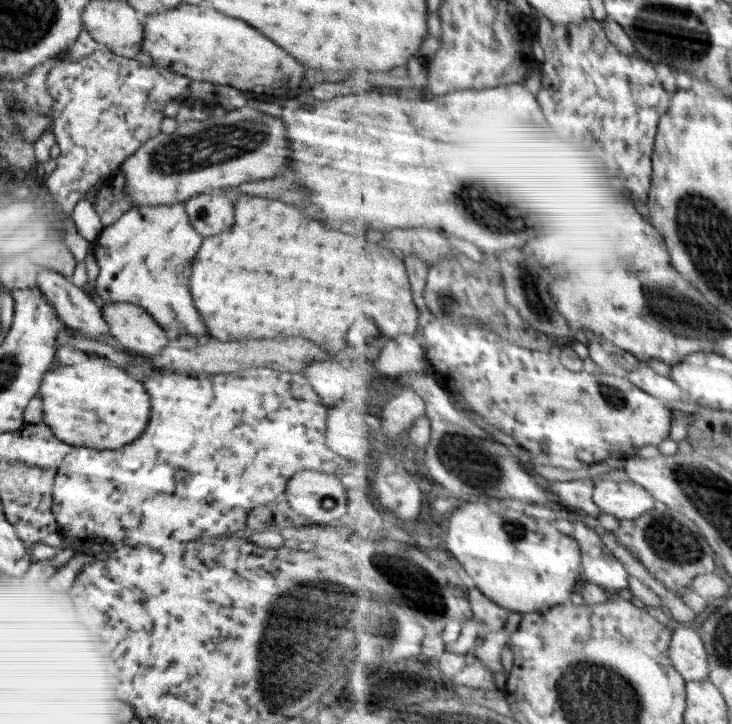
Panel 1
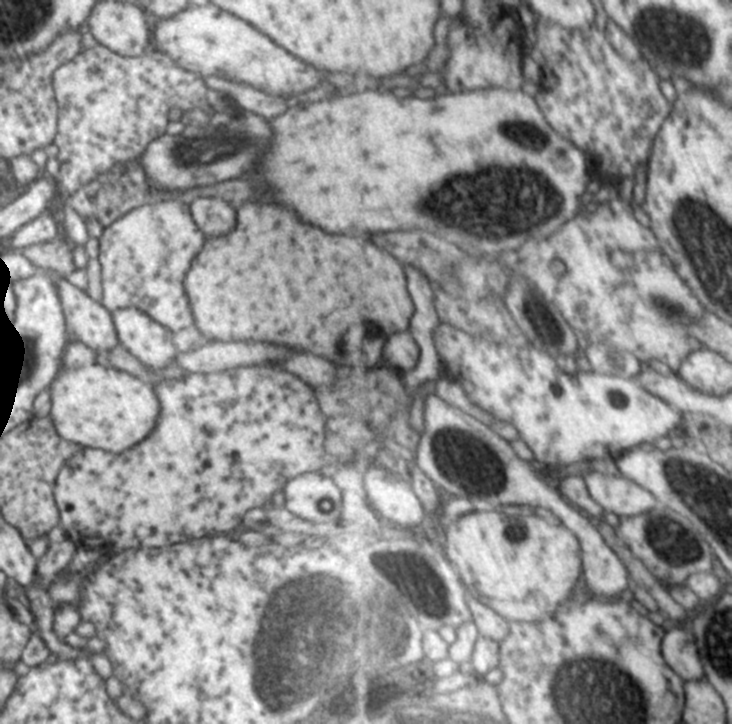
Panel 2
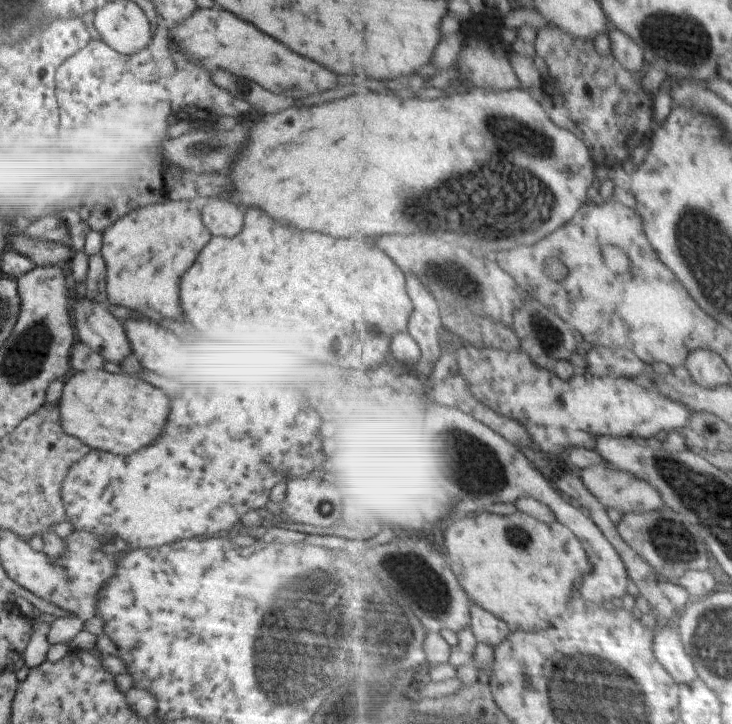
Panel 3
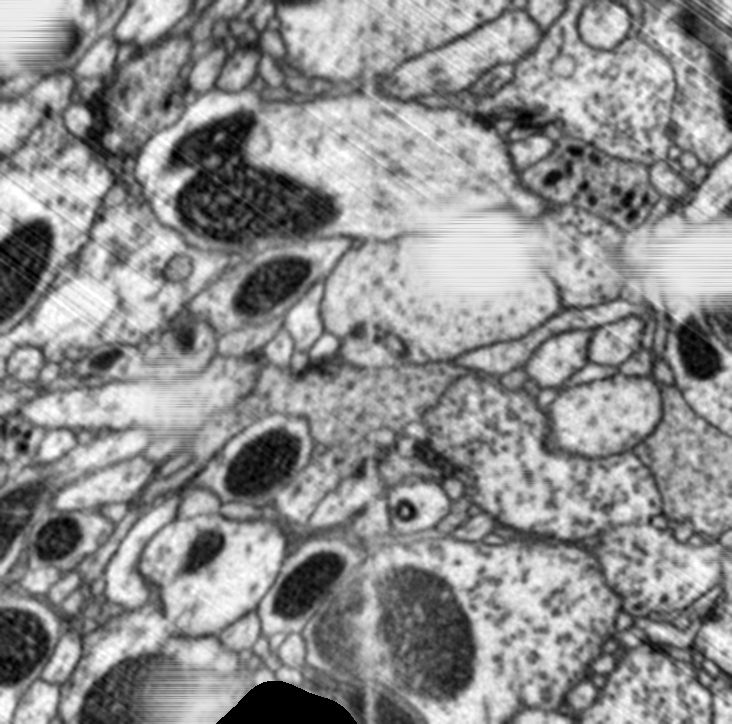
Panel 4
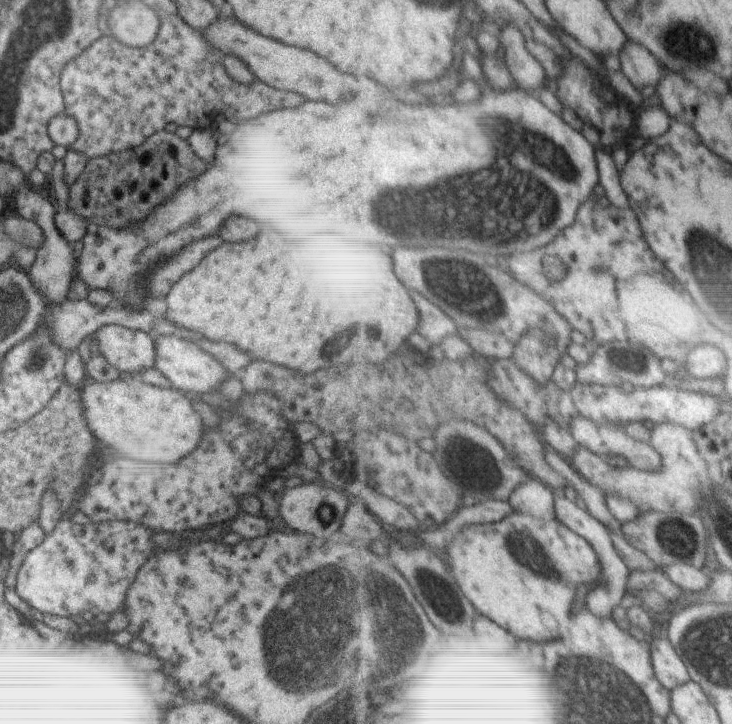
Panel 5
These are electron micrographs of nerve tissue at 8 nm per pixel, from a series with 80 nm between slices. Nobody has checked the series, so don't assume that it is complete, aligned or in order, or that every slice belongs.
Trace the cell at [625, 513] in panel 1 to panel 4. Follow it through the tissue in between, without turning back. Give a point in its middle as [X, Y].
[118, 484]

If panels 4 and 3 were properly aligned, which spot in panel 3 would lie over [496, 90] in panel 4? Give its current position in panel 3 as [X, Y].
[235, 90]

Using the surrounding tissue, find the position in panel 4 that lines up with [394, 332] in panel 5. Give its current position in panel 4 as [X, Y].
[337, 332]

